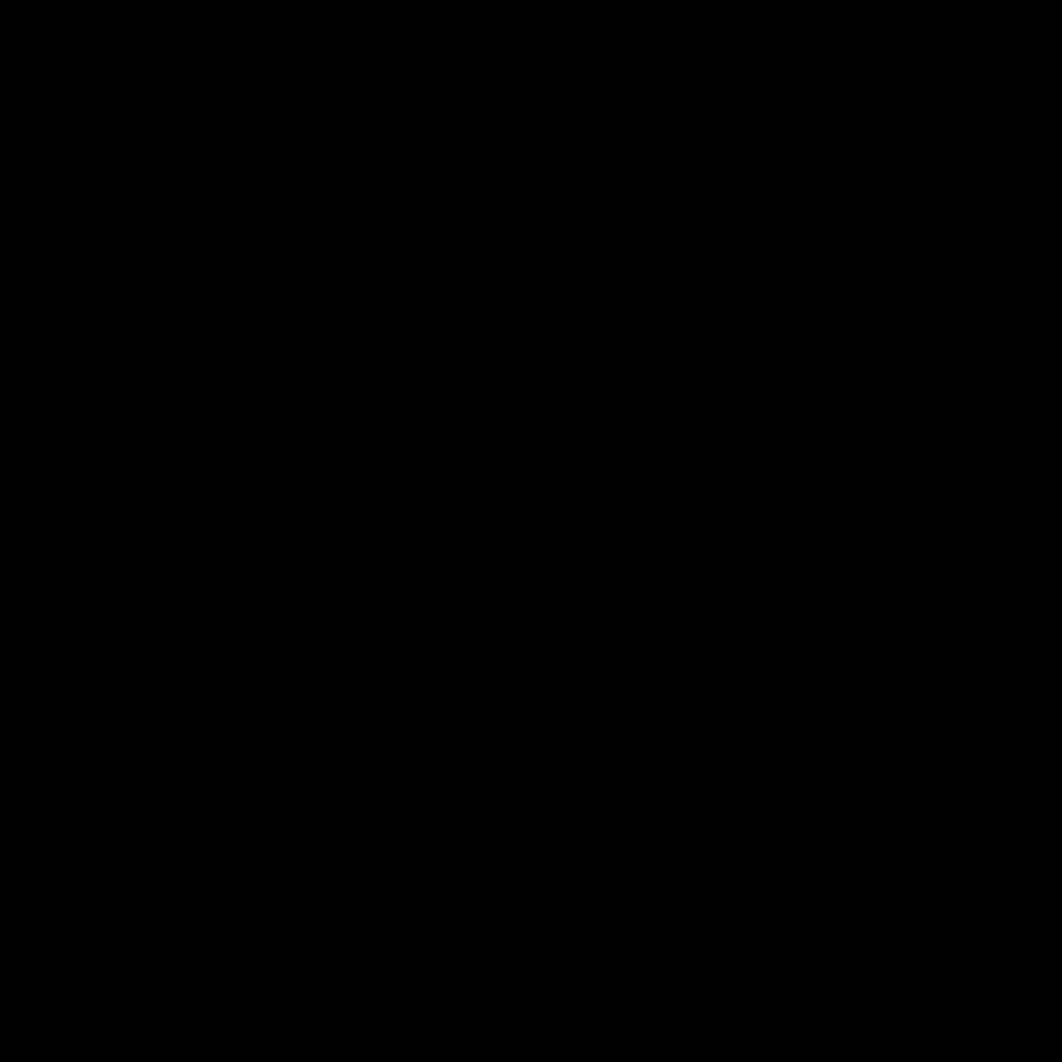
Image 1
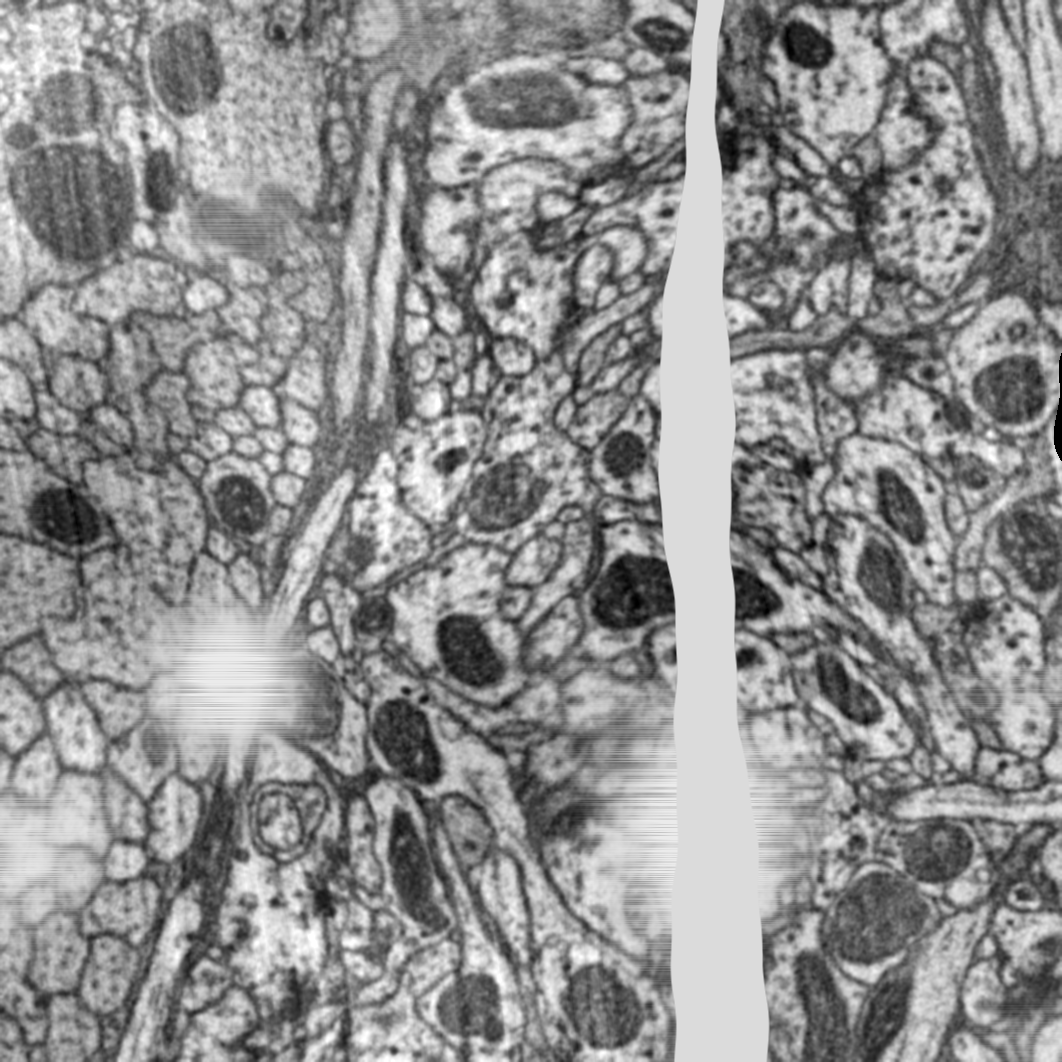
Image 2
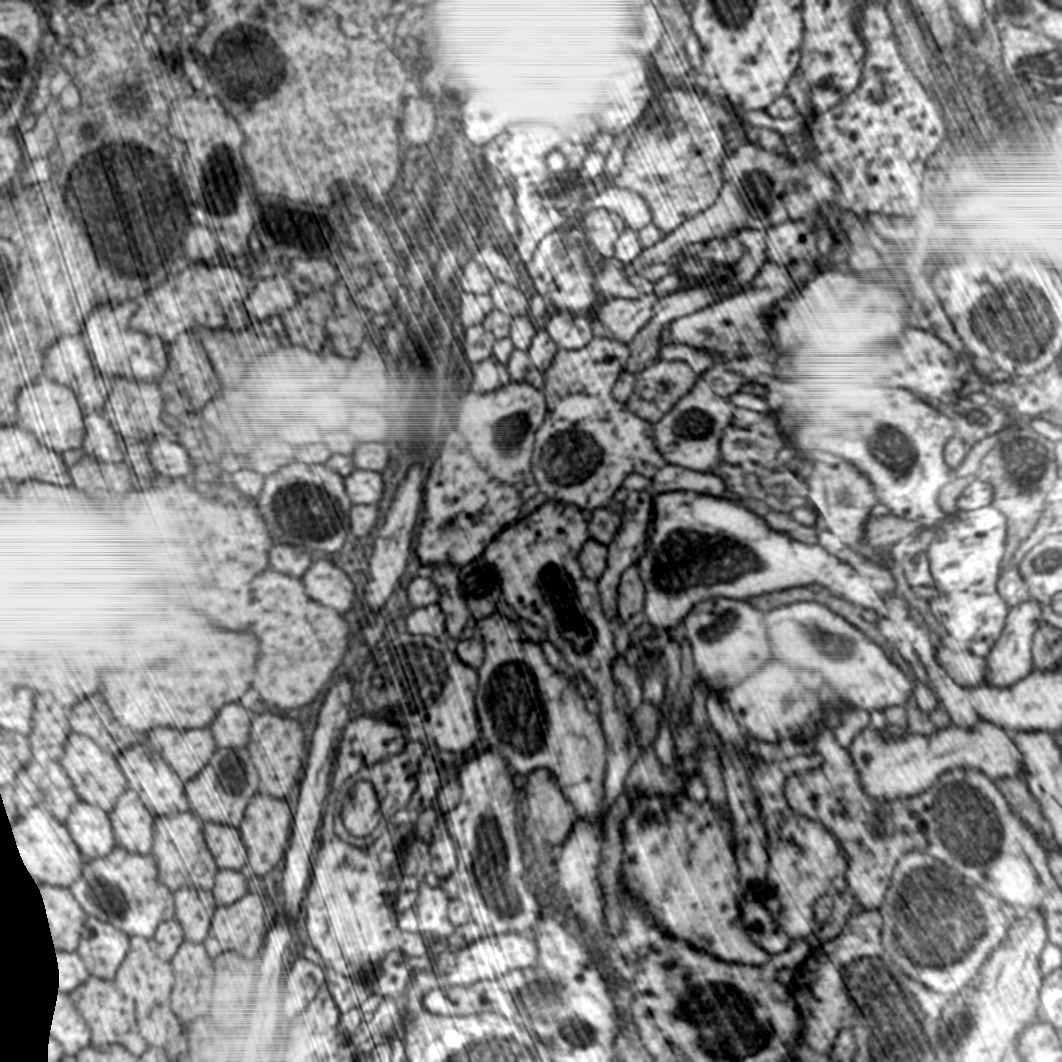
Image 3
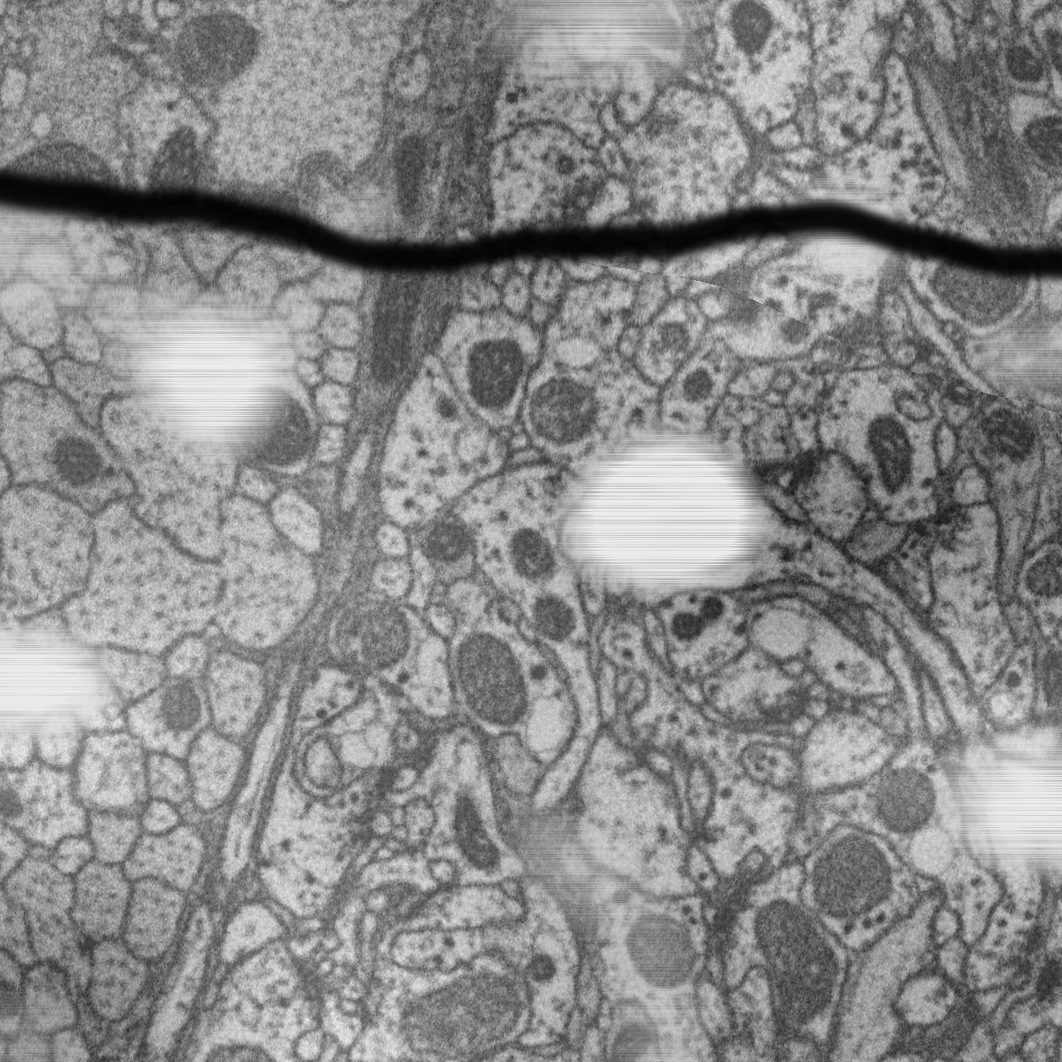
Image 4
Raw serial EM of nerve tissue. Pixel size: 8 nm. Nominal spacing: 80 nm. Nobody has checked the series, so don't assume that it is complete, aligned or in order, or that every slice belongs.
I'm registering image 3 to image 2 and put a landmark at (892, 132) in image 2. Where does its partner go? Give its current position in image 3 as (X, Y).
(816, 65)

